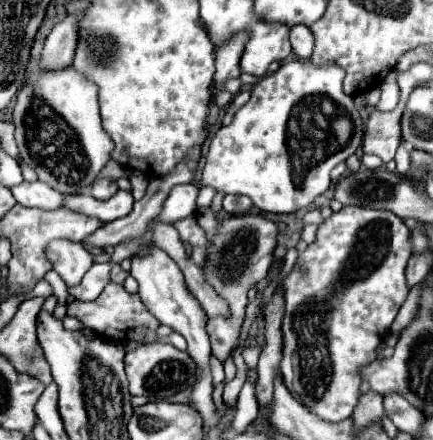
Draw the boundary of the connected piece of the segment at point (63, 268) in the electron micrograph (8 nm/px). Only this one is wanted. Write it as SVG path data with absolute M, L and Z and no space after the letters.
M51 240L45 256L67 286L77 286L85 272L93 266L93 256L83 248L81 242Z

